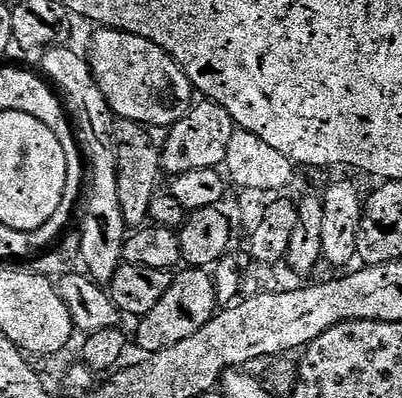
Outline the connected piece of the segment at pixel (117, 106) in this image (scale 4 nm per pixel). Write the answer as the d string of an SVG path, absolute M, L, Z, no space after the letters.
M110 28L94 32L89 53L91 71L116 119L137 122L148 128L170 128L179 122L193 95L187 73L162 48L139 34Z

